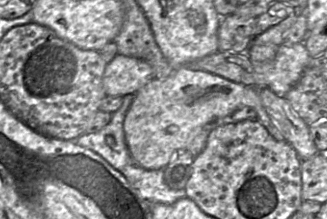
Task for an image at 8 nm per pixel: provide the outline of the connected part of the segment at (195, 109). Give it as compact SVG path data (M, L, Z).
M187 66L174 69L166 79L154 77L138 90L124 119L126 143L131 157L140 167L148 170L164 169L179 150L188 148L193 137L207 123L232 115L246 106L255 110L256 120L274 139L285 140L265 110L255 87L209 72L191 70Z

